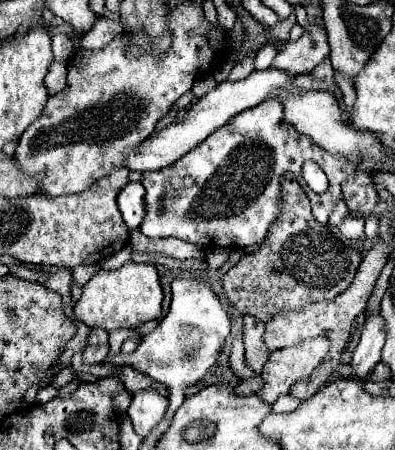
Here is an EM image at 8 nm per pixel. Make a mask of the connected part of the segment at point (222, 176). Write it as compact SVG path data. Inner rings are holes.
M271 95L265 99L261 105L253 109L245 109L245 113L239 113L229 121L229 125L223 125L215 133L211 133L201 145L191 149L185 157L169 165L169 169L161 171L149 171L143 173L143 187L147 191L145 203L147 203L147 215L139 227L139 231L145 237L151 239L167 239L167 237L177 237L187 243L195 243L199 247L215 245L221 249L233 249L241 247L247 249L255 243L261 243L267 237L269 227L273 221L279 217L279 173L291 173L295 181L303 187L307 193L311 207L313 207L313 217L321 223L327 225L327 217L331 213L333 203L341 197L341 183L347 179L351 167L357 171L357 165L361 163L361 157L343 157L343 155L331 155L325 149L317 147L307 135L301 135L293 125L285 123L285 109L283 101L277 95ZM311 159L315 161L329 177L329 189L323 195L313 193L307 183L301 177L301 165ZM171 179L181 179L181 189L179 191L167 191L167 181Z

